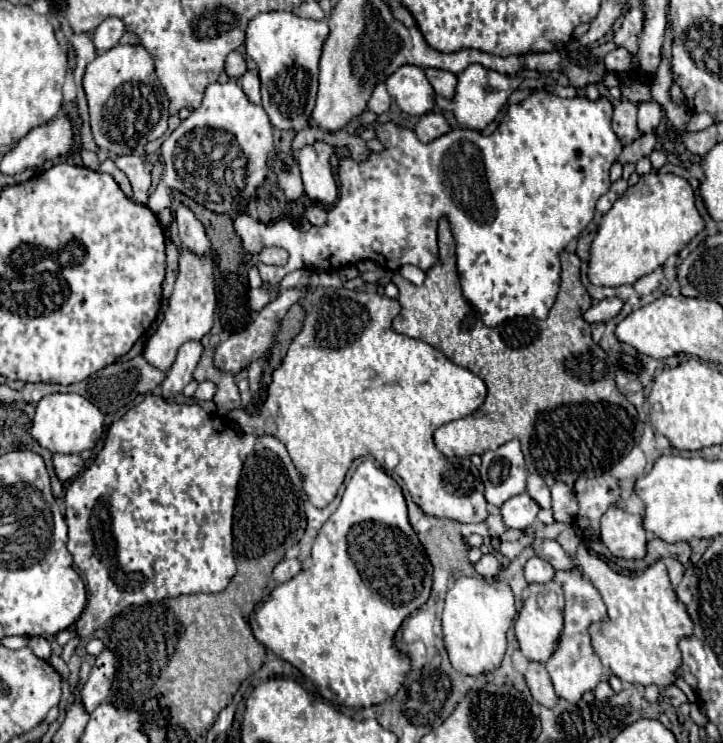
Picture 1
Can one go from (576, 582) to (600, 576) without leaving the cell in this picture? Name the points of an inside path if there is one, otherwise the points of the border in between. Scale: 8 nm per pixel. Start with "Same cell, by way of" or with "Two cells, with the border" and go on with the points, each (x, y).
Two cells, with the border (576, 565), (581, 567), (584, 575), (598, 589), (608, 612), (607, 619), (604, 622), (595, 622), (589, 626), (592, 647), (600, 659)

